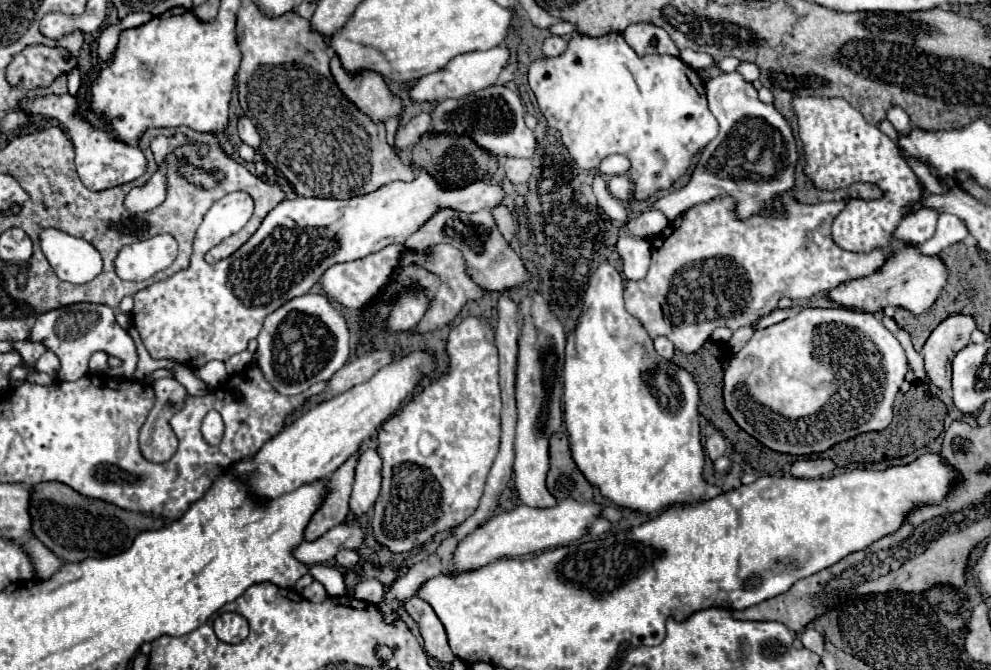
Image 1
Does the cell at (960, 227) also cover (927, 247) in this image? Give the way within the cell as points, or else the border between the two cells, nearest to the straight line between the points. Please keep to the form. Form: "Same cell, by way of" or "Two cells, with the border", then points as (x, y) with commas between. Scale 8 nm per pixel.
Same cell, by way of (943, 237)

